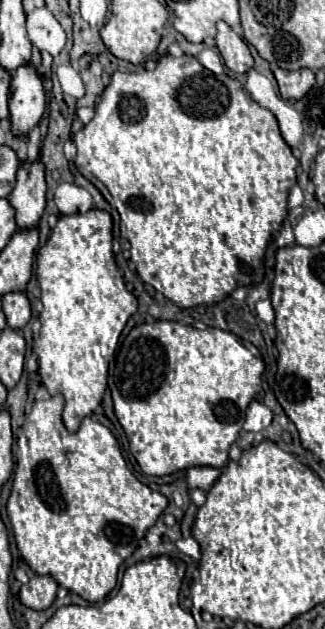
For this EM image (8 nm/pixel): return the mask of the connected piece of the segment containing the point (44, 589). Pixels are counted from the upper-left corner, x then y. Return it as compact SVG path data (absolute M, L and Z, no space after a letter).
M35 575L29 579L27 585L21 587L19 597L23 601L23 605L27 605L29 609L41 611L51 607L51 603L55 601L57 595L57 581L51 575Z

